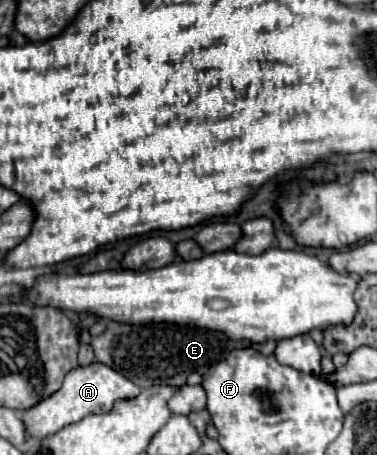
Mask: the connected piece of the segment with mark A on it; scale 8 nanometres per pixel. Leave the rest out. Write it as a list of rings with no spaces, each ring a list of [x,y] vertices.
[[[90,363],[86,367],[76,367],[64,377],[64,383],[56,393],[38,401],[36,405],[28,407],[26,411],[22,411],[26,435],[32,439],[44,439],[44,437],[60,431],[62,427],[66,427],[70,423],[82,421],[88,415],[112,411],[116,401],[136,399],[138,395],[140,395],[140,387],[136,387],[130,379],[126,379],[124,375],[116,373],[114,369],[110,369],[102,363]]]

